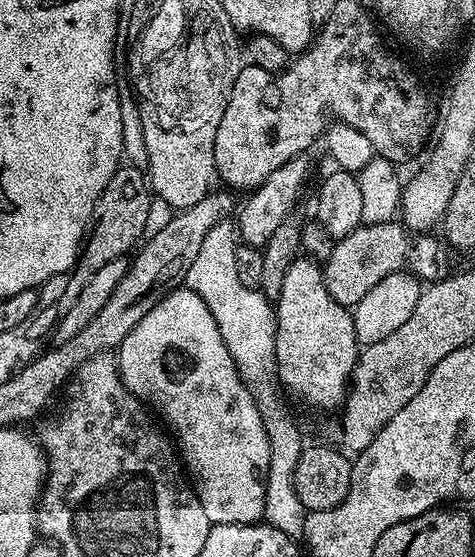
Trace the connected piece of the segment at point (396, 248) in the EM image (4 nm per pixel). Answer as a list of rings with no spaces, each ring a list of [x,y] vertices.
[[[392,221],[389,223],[363,223],[356,231],[338,240],[333,253],[329,253],[329,257],[322,264],[323,280],[325,289],[329,289],[329,297],[333,297],[333,301],[337,301],[345,308],[355,308],[361,301],[361,297],[365,297],[365,293],[369,293],[369,289],[373,289],[373,285],[381,285],[381,281],[385,281],[385,277],[402,271],[408,266],[406,263],[407,258],[411,255],[410,238],[412,239],[412,236],[405,230],[402,222]]]

